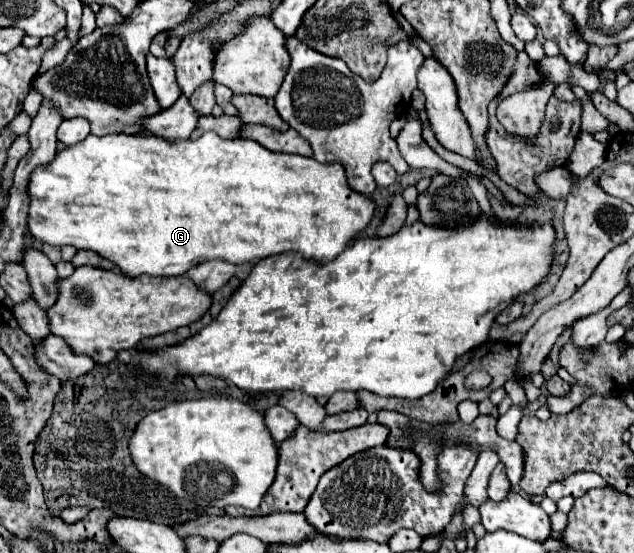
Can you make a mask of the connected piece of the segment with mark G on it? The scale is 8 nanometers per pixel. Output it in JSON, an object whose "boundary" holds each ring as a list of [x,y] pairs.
{"boundary":[[[214,132],[202,134],[198,140],[176,140],[176,142],[166,142],[158,136],[140,136],[140,134],[108,134],[108,136],[94,136],[90,134],[86,140],[74,146],[66,146],[62,152],[56,154],[56,160],[50,164],[36,168],[36,172],[30,176],[30,212],[28,212],[28,228],[34,238],[48,242],[52,246],[64,246],[70,244],[78,250],[94,250],[100,256],[112,260],[124,274],[128,276],[140,276],[140,274],[150,274],[150,276],[182,276],[196,264],[208,262],[208,260],[224,260],[230,264],[248,264],[262,260],[266,256],[282,254],[282,252],[300,252],[306,260],[314,260],[316,264],[328,264],[332,262],[338,254],[342,254],[348,244],[354,240],[354,236],[364,230],[374,214],[376,214],[376,202],[370,196],[364,196],[356,190],[350,188],[346,170],[342,164],[322,164],[314,158],[308,156],[298,156],[298,154],[280,154],[280,152],[270,152],[264,146],[260,146],[254,140],[246,138],[232,138],[224,140],[216,136]]]}

